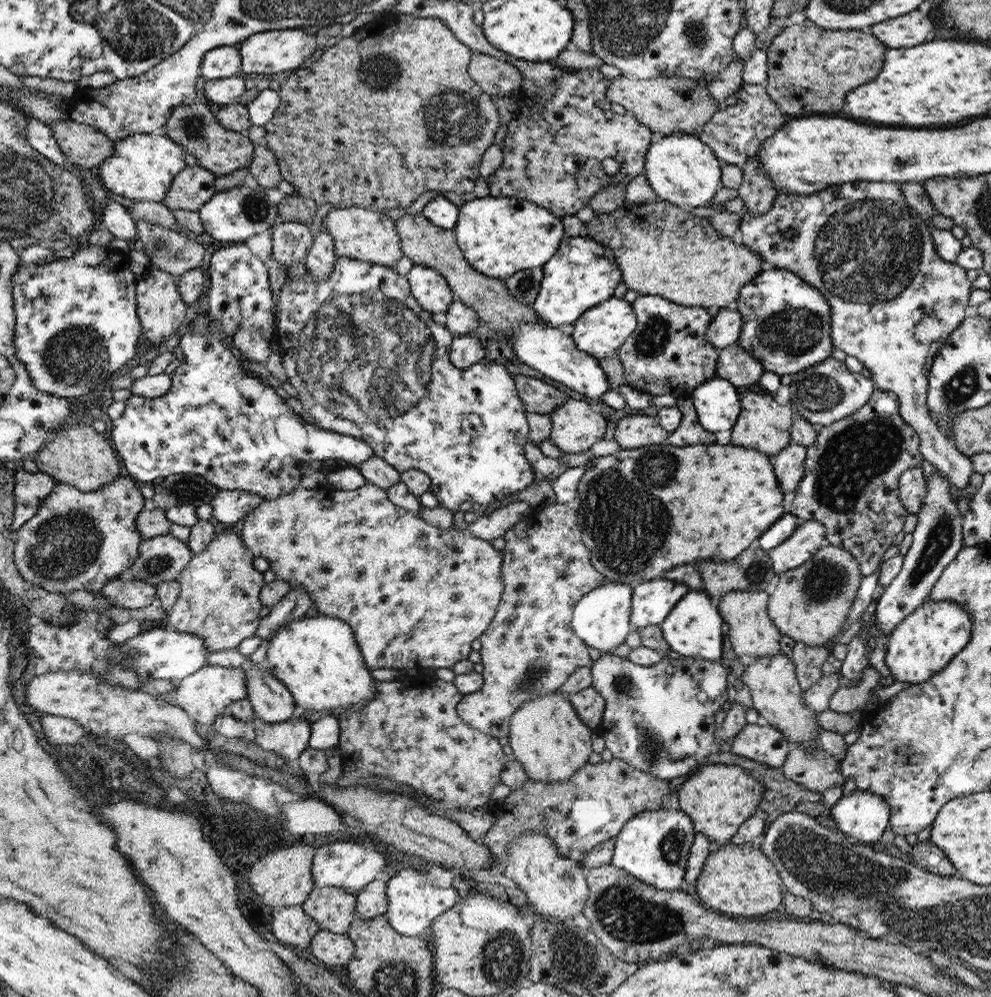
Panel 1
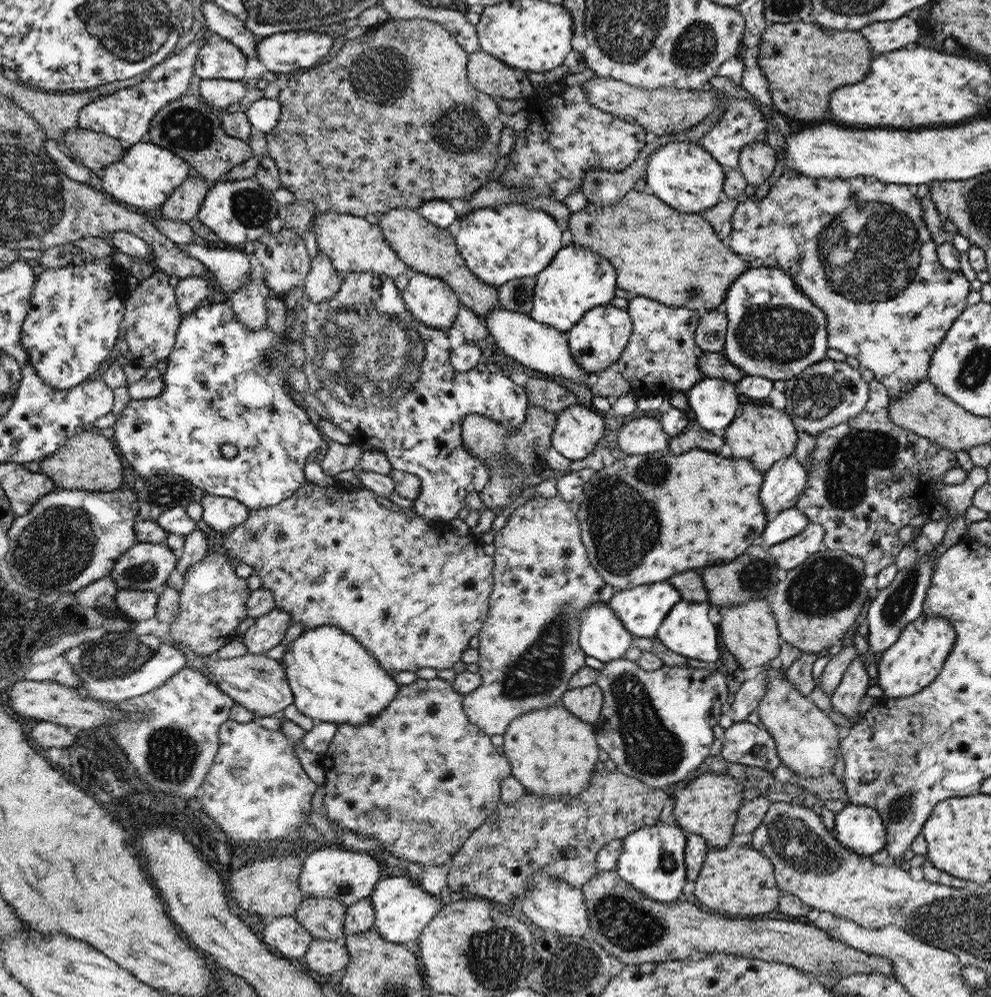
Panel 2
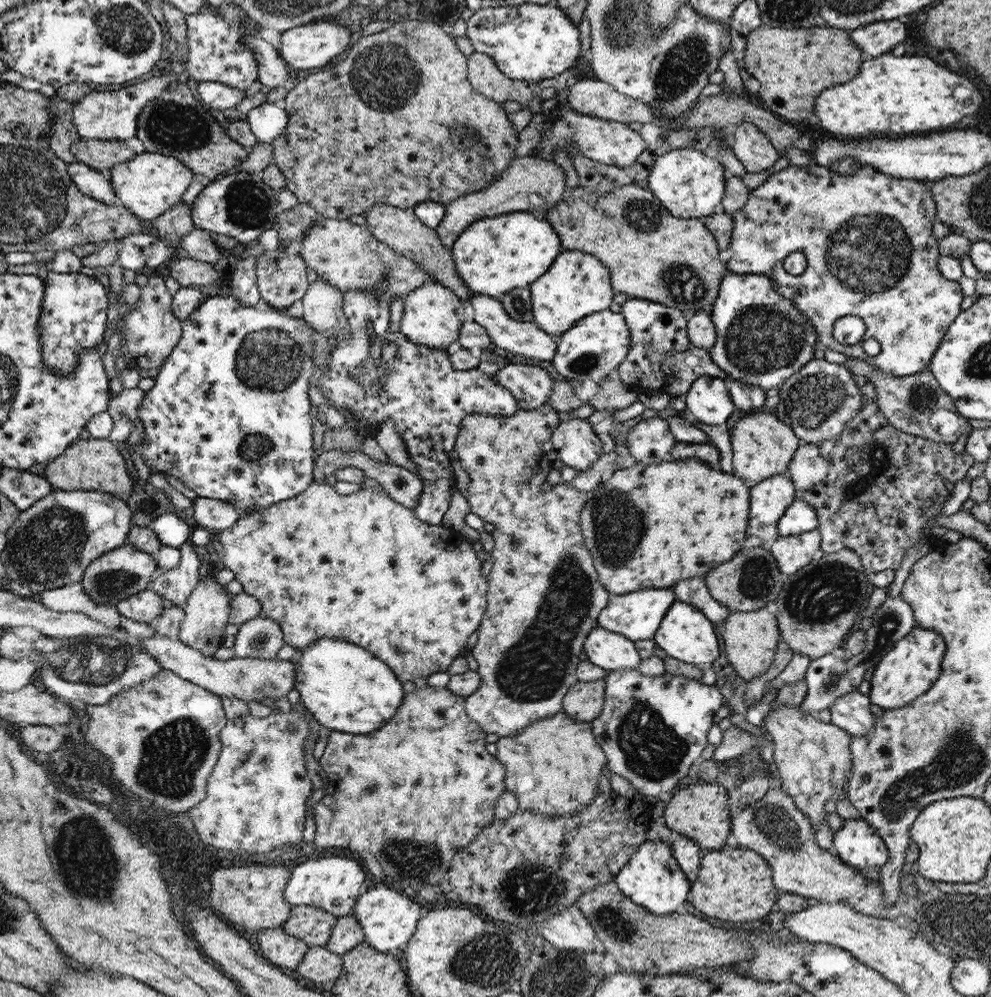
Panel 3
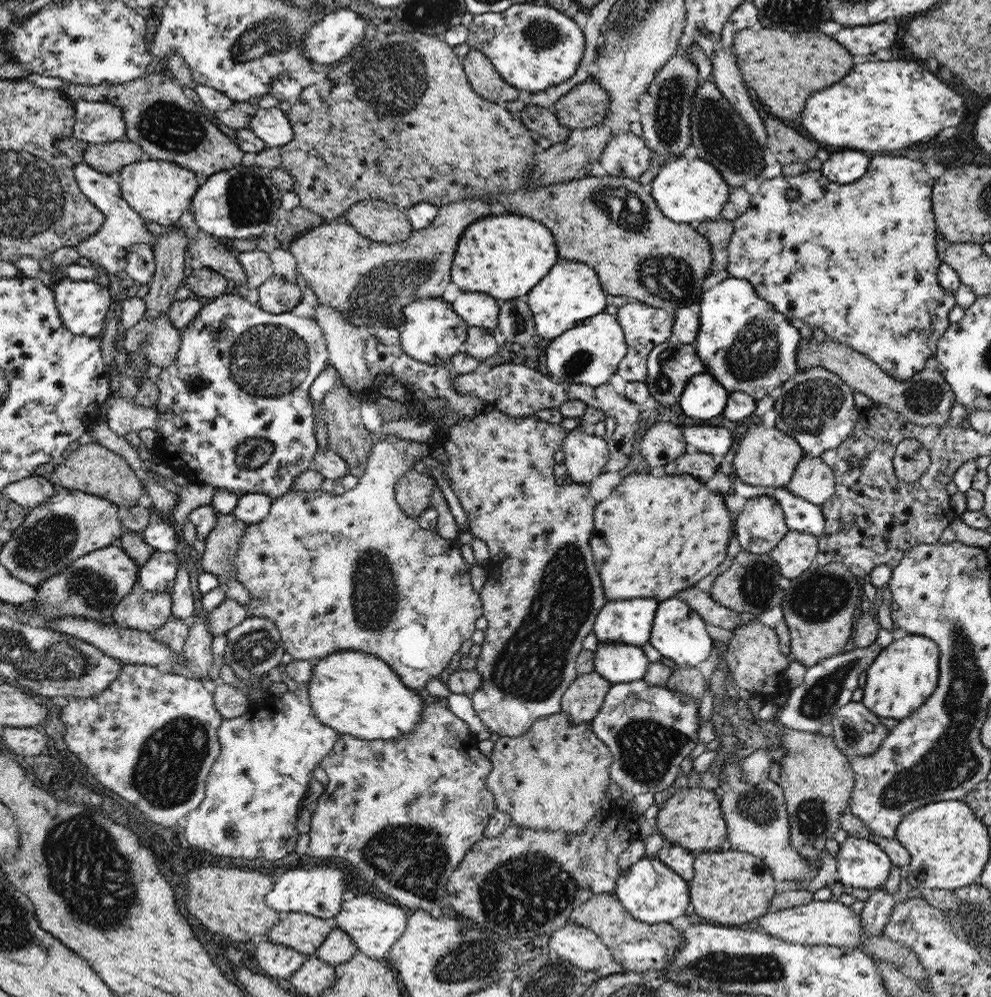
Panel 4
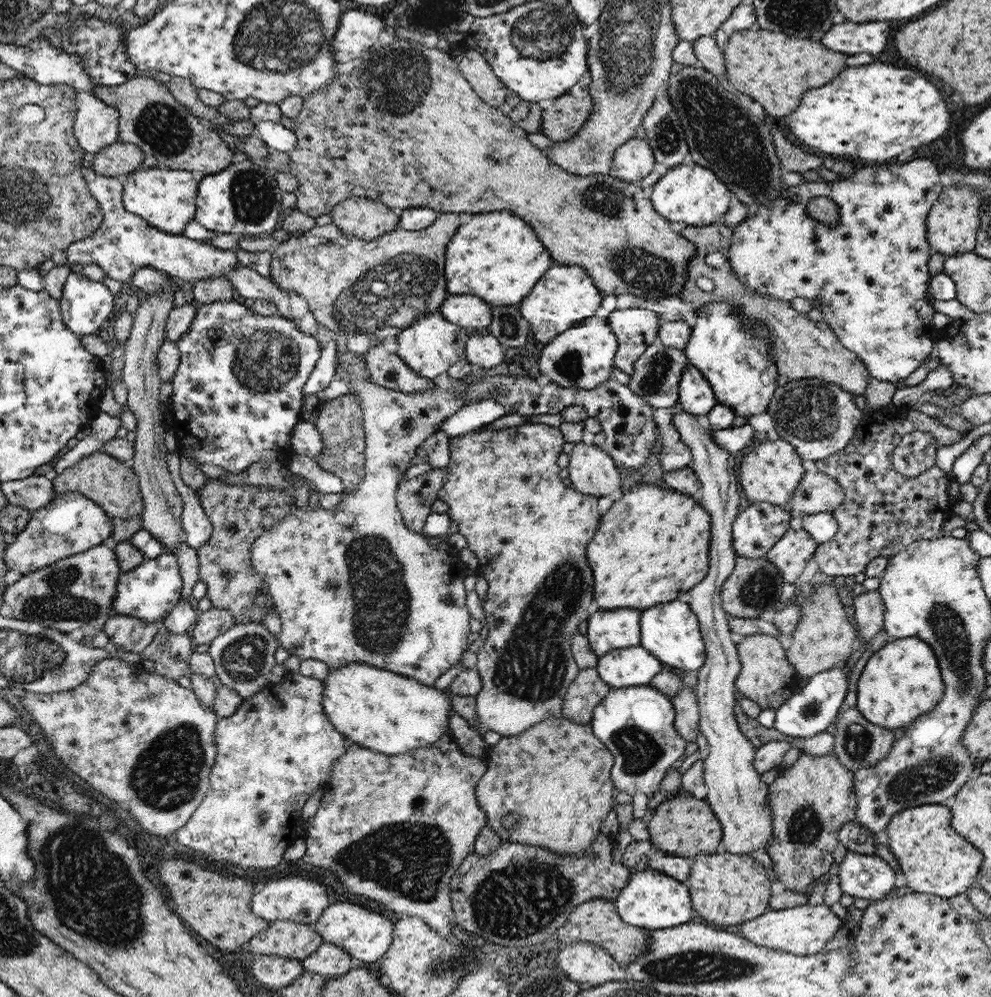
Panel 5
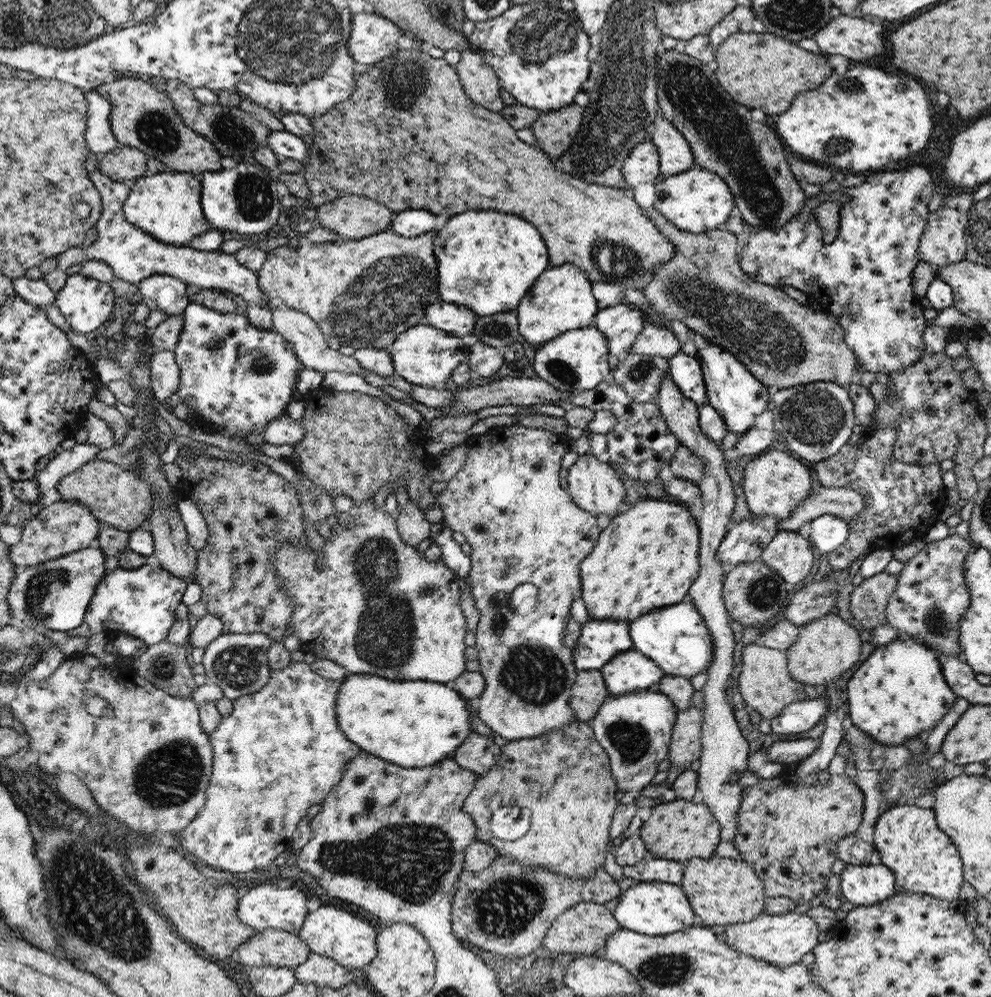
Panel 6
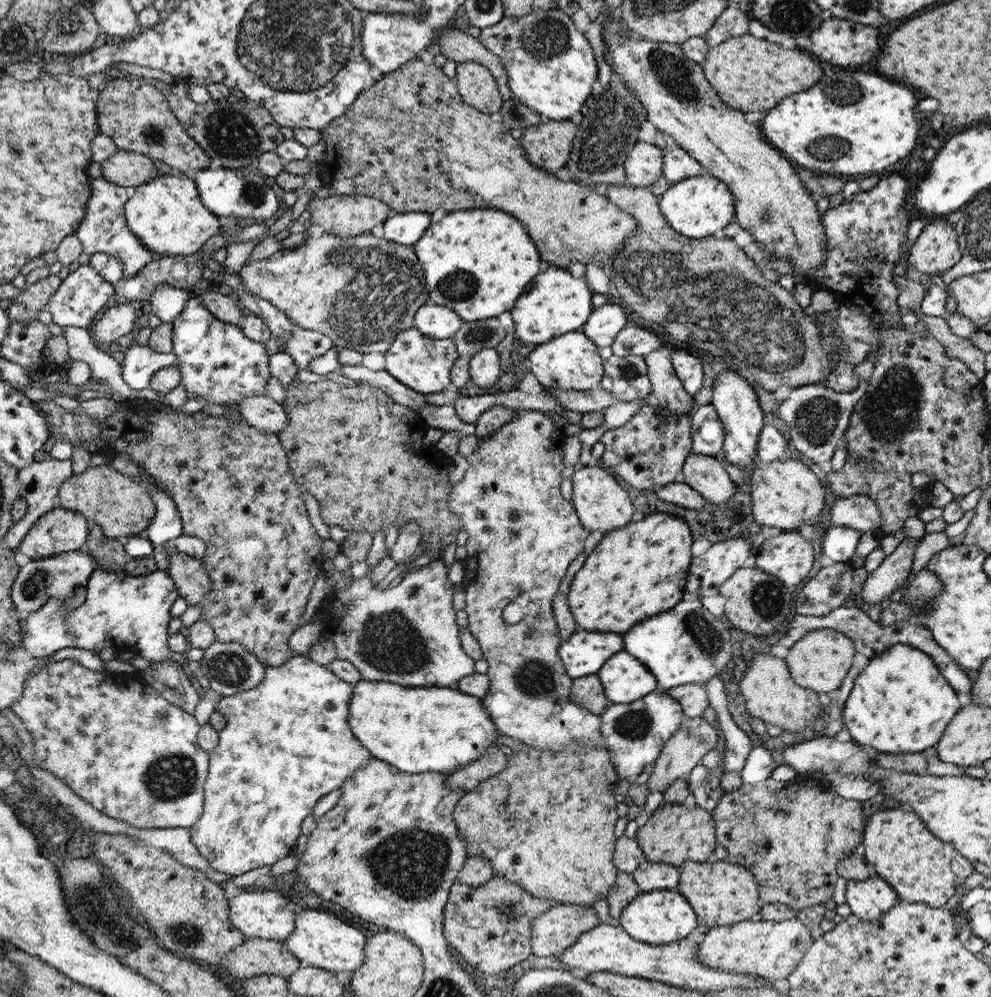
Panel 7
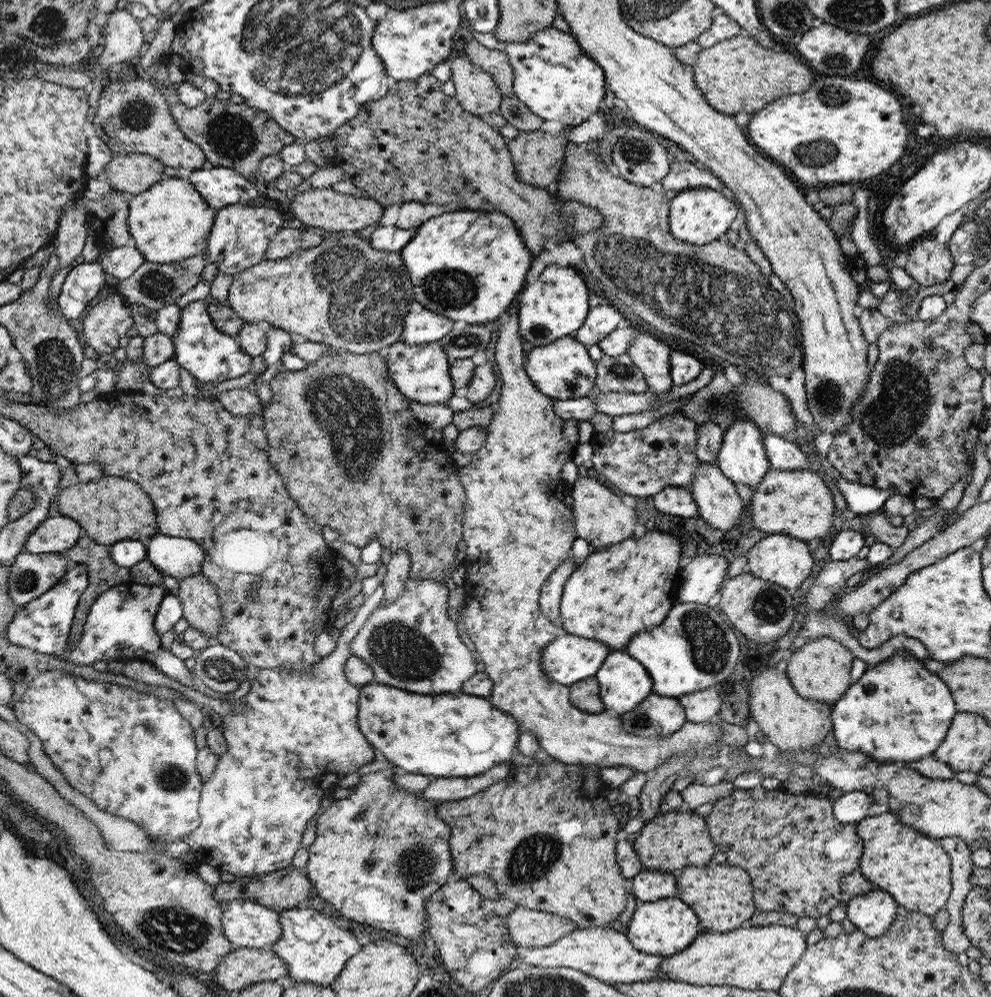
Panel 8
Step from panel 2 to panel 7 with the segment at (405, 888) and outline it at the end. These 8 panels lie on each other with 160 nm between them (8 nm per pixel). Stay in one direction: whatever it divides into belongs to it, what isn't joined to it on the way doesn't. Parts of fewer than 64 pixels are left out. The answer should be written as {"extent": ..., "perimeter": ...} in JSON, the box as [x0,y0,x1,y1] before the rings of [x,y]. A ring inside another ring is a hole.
{"extent":[285,909,366,976],"perimeter":[[[314,909],[299,910],[293,934],[286,938],[285,947],[301,961],[302,966],[323,968],[339,976],[356,971],[365,959],[366,936],[362,930],[344,924],[342,920]]]}

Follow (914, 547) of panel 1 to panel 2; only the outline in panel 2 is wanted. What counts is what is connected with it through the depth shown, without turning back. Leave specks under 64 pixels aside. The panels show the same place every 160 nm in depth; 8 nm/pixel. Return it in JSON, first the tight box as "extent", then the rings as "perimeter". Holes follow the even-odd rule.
{"extent":[858,548,937,662],"perimeter":[[[935,548],[921,556],[912,566],[898,571],[895,580],[886,588],[879,589],[879,593],[868,608],[866,621],[869,627],[869,636],[864,646],[869,648],[869,653],[861,654],[858,658],[865,662],[869,655],[880,657],[894,642],[898,640],[902,630],[910,622],[916,621],[923,614],[923,604],[927,588],[930,586],[933,566],[937,563]]]}

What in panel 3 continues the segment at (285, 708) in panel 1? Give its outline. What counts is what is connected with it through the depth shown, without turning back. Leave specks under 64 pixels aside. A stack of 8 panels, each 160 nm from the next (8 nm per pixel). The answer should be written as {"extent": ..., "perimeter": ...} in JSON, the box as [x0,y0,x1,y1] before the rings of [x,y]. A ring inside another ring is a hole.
{"extent":[137,634,299,702],"perimeter":[[[159,634],[152,636],[152,638],[137,640],[137,643],[161,664],[162,669],[171,670],[177,673],[178,676],[192,681],[193,684],[200,685],[201,688],[216,693],[221,698],[239,698],[246,702],[251,700],[261,702],[264,698],[271,698],[273,702],[276,702],[278,698],[286,697],[294,689],[295,665],[298,661],[297,658],[299,658],[299,651],[294,659],[290,661],[279,659],[264,661],[235,657],[224,661],[202,655],[198,650],[186,646],[180,640],[172,640]]]}

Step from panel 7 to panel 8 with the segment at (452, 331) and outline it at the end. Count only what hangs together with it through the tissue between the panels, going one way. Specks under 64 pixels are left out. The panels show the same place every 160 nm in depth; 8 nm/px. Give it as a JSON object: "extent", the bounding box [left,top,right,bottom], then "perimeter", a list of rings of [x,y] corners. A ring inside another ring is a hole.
{"extent":[400,309,452,344],"perimeter":[[[428,309],[409,313],[405,316],[400,341],[406,344],[437,342],[452,330],[452,324],[449,318],[438,316]]]}

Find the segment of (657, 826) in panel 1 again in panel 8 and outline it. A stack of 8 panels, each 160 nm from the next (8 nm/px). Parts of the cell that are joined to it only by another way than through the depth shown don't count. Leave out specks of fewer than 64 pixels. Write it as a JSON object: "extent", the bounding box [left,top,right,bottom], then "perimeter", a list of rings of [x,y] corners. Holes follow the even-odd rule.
{"extent":[624,897,698,957],"perimeter":[[[674,897],[656,902],[644,902],[634,911],[630,923],[624,927],[629,940],[642,952],[654,956],[671,957],[685,950],[695,942],[698,936],[698,917],[690,905]]]}

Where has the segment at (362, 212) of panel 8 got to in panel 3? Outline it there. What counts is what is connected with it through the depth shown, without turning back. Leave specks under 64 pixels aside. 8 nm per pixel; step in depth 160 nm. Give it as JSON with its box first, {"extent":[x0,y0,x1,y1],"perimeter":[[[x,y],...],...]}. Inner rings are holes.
{"extent":[363,204,474,301],"perimeter":[[[380,204],[371,207],[363,216],[366,218],[366,226],[374,237],[398,251],[402,256],[410,257],[420,263],[424,268],[423,271],[430,274],[434,281],[457,293],[464,301],[469,300],[474,294],[474,292],[470,294],[469,286],[466,286],[461,274],[458,274],[451,249],[446,248],[435,229],[422,224],[412,210]]]}

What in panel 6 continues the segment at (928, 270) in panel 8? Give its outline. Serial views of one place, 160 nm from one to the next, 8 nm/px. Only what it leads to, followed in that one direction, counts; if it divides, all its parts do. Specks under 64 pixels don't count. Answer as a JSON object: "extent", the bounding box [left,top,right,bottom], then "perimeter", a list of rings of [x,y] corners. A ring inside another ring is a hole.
{"extent":[918,204,970,269],"perimeter":[[[945,204],[929,214],[918,245],[919,260],[935,269],[964,260],[969,222],[970,212],[959,212]]]}

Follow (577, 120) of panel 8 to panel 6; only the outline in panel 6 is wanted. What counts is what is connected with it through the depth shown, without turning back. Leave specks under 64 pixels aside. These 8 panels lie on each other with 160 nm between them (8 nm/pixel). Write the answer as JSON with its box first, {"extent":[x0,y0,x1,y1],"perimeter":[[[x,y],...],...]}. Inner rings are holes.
{"extent":[467,1,590,112],"perimeter":[[[536,1],[528,4],[516,4],[496,18],[475,23],[473,33],[467,36],[470,50],[483,56],[501,79],[504,90],[508,91],[518,103],[538,109],[540,112],[561,110],[574,102],[574,96],[580,92],[582,84],[588,80],[590,72],[589,33],[582,32],[581,20],[575,11],[566,11],[558,2]]]}

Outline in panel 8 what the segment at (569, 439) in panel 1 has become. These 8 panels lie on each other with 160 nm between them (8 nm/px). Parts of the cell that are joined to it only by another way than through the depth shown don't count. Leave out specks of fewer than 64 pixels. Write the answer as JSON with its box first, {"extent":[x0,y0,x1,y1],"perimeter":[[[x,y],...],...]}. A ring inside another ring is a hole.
{"extent":[570,477,639,548],"perimeter":[[[579,477],[570,489],[574,498],[575,531],[578,538],[584,538],[594,547],[604,548],[623,542],[634,534],[634,528],[639,523],[636,522],[636,510],[626,506],[620,496],[616,496],[608,487],[604,488],[597,479]]]}

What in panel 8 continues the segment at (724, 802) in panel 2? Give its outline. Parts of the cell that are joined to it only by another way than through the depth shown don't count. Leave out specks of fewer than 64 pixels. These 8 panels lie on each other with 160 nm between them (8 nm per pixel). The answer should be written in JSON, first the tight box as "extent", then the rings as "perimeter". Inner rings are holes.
{"extent":[633,810,716,873],"perimeter":[[[678,810],[659,813],[650,822],[645,823],[639,831],[640,836],[633,842],[636,854],[645,869],[660,870],[662,872],[678,873],[686,866],[706,867],[716,852],[715,842],[712,842],[712,833],[708,832],[704,818],[692,810]]]}

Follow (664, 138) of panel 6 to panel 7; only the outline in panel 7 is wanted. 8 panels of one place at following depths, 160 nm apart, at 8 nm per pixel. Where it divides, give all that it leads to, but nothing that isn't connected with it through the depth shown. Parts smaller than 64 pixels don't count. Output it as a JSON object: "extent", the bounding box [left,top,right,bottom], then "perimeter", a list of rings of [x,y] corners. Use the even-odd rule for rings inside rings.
{"extent":[665,140,705,185],"perimeter":[[[669,140],[665,150],[665,176],[672,185],[705,173],[704,168],[686,150]]]}

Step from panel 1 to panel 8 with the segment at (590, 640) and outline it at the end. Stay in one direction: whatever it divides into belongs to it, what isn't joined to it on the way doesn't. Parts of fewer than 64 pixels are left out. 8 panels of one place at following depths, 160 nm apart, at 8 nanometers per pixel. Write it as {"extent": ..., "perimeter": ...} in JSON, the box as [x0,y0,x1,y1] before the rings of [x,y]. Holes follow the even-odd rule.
{"extent":[594,650,653,716],"perimeter":[[[625,650],[610,653],[594,678],[600,686],[601,700],[605,703],[606,711],[616,716],[634,711],[653,693],[653,677],[649,675],[648,669]]]}

